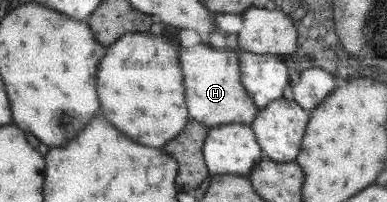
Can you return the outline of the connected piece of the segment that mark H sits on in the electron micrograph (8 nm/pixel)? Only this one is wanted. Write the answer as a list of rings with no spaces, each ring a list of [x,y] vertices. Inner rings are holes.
[[[198,44],[191,49],[181,49],[179,65],[183,71],[185,103],[189,119],[208,128],[227,124],[247,124],[253,122],[258,110],[240,82],[238,54],[229,48],[212,48]]]

